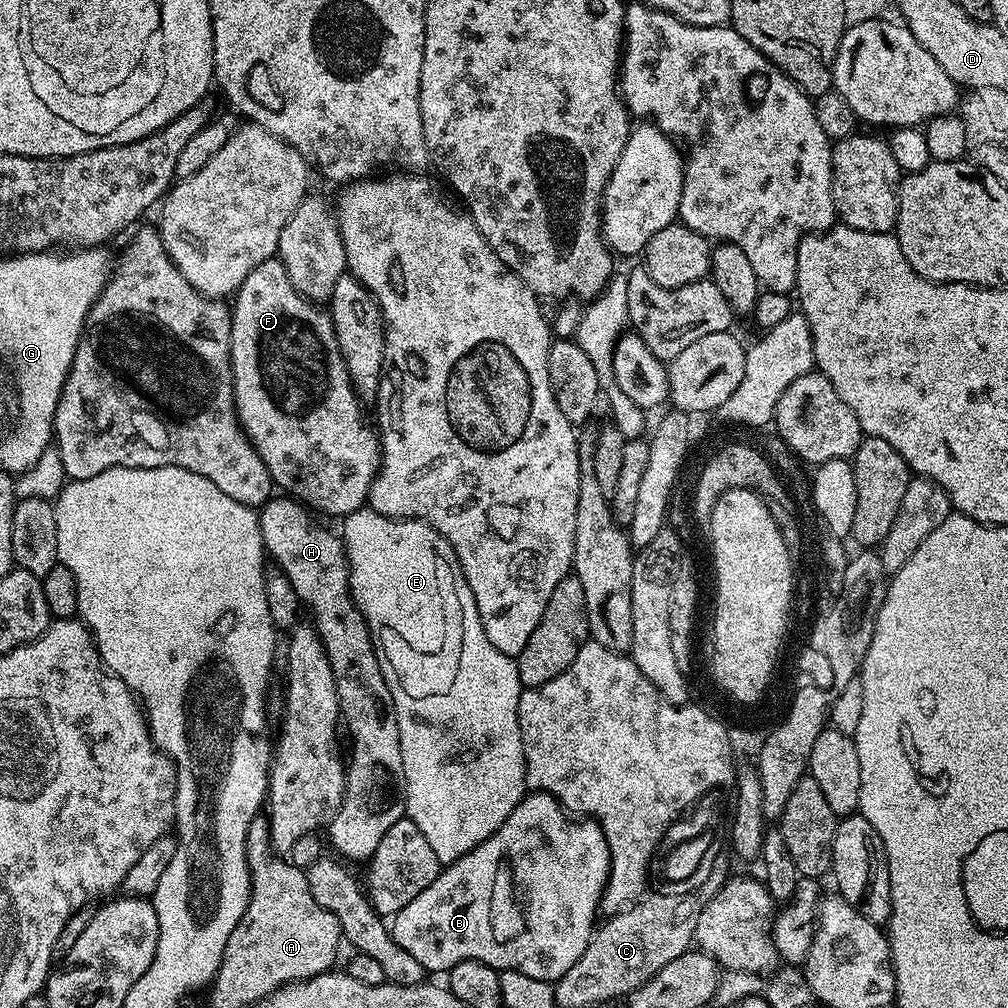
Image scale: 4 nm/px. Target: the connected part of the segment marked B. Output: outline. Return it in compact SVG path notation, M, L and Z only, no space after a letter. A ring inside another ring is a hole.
M529 791L486 842L447 865L414 902L406 902L403 910L391 917L392 941L418 958L429 973L447 974L458 962L473 960L499 973L517 972L526 978L555 982L582 958L591 942L609 874L610 850L600 825L591 818L577 822L550 794Z

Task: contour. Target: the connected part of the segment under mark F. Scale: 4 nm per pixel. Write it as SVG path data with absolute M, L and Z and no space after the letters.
M273 258L254 266L250 274L242 282L242 286L234 293L236 304L232 309L232 395L236 402L236 417L240 419L240 426L248 435L248 441L256 447L256 453L268 468L273 485L281 493L295 498L309 509L317 508L320 512L329 512L332 516L343 518L351 512L368 504L368 491L371 490L376 474L380 471L380 437L375 427L368 428L366 421L360 417L362 401L357 396L350 374L346 370L346 362L338 344L338 334L334 332L334 322L327 311L324 312L319 303L305 300L302 293L290 282L290 274L279 258Z

